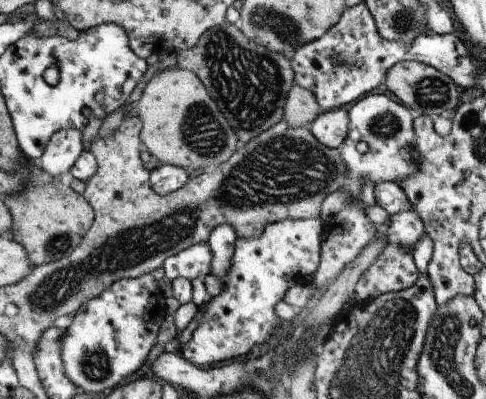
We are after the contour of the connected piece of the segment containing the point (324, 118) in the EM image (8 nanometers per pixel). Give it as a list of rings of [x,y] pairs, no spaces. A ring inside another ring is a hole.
[[[340,107],[331,111],[321,111],[309,124],[312,134],[330,148],[340,148],[349,131],[348,110]]]

